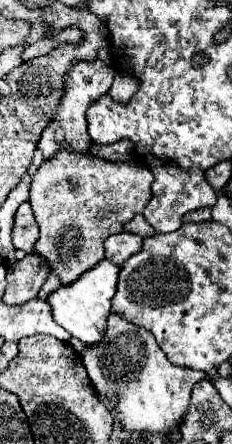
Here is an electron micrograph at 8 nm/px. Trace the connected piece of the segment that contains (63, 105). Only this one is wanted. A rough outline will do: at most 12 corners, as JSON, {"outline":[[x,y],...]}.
{"outline":[[76,61],[38,147],[50,159],[62,145],[90,147],[86,109],[106,95],[116,71]]}

